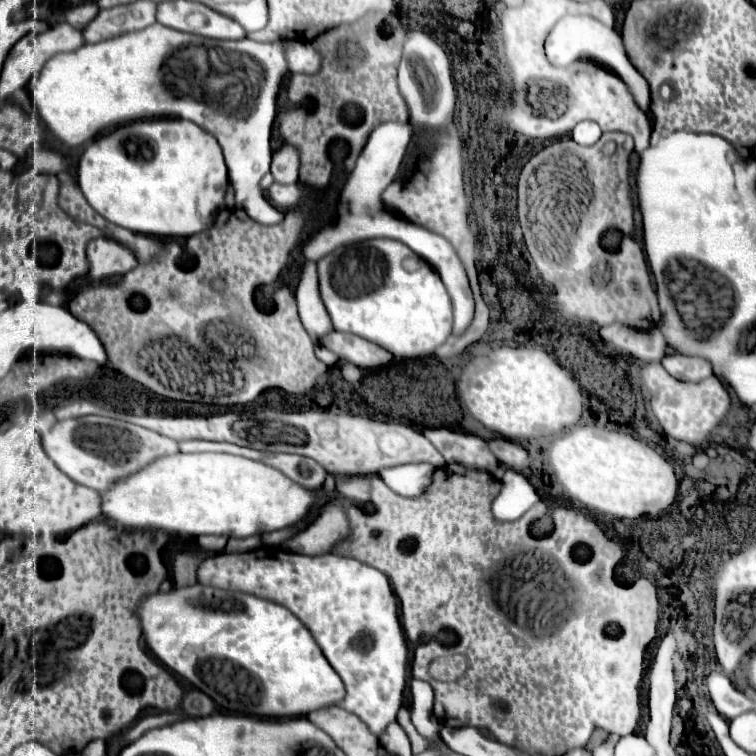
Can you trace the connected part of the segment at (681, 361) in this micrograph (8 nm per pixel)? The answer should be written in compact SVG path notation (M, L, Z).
M671 354L671 356L665 356L661 364L673 378L683 382L701 382L713 374L711 364L707 364L707 360L703 358Z

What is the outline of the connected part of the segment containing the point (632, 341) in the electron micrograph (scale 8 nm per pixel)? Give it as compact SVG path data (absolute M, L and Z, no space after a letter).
M611 324L601 328L599 334L605 342L613 344L621 354L629 354L645 362L661 360L667 350L667 344L663 344L663 336L659 332L651 334L627 328L623 324Z

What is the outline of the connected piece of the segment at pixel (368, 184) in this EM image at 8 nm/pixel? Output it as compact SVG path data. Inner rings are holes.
M387 120L371 132L353 172L349 174L349 178L341 190L339 220L331 228L323 228L319 234L309 238L309 242L303 246L303 256L307 260L317 262L343 244L361 242L361 240L369 240L369 238L399 240L399 242L407 244L411 250L415 250L417 256L425 258L425 262L429 262L441 276L441 280L449 292L449 298L453 302L453 332L459 334L459 332L463 332L463 328L467 328L467 324L471 322L471 316L473 316L473 296L471 296L469 280L467 280L461 260L455 256L455 250L451 248L451 244L447 244L447 240L443 240L443 236L439 236L423 226L411 224L409 220L405 220L401 216L395 216L393 212L389 212L383 206L381 199L381 194L391 184L391 180L395 180L395 176L399 172L407 144L413 136L411 130L413 128L409 122Z

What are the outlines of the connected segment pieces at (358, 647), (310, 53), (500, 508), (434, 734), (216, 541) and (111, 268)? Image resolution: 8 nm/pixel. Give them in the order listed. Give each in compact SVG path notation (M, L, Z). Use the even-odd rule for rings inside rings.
M261 546L241 554L205 558L197 580L215 588L243 590L289 608L309 628L345 684L345 698L335 706L359 716L375 738L381 738L385 728L395 722L403 704L409 650L397 618L397 598L383 572L337 554L303 556Z
M289 42L285 46L285 60L289 64L289 72L299 74L315 74L321 66L321 56L309 42Z
M507 470L501 478L501 484L503 488L491 504L493 516L497 520L519 520L535 502L539 502L539 496L529 480L515 470Z
M413 680L411 682L411 720L419 734L429 740L439 738L437 724L439 720L433 716L433 690L427 682Z
M199 536L197 538L197 544L203 548L203 550L211 550L211 552L221 552L227 544L227 538L225 536Z
M95 238L87 246L87 258L89 258L89 276L93 280L101 280L107 276L117 276L117 274L127 274L129 270L137 268L139 258L137 254L111 240L111 238Z

